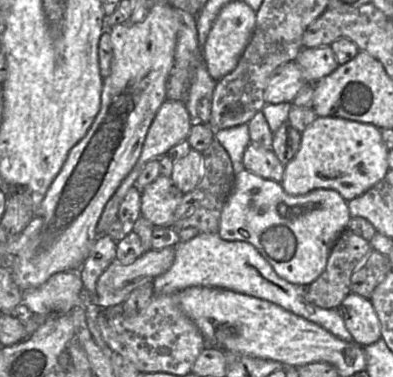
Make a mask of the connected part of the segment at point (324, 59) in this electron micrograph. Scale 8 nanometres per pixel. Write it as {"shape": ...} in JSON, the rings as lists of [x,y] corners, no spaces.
{"shape":[[[330,45],[303,48],[295,60],[303,70],[308,84],[315,84],[339,66]]]}

